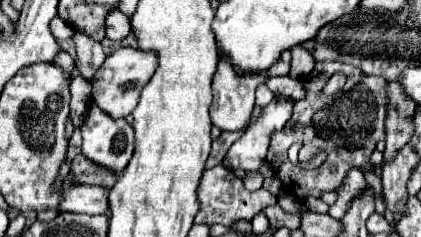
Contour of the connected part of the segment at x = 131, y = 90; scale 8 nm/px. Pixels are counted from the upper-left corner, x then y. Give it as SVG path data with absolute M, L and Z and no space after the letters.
M122 47L118 51L114 51L112 55L106 57L104 65L98 69L98 75L94 75L94 79L90 81L94 105L98 105L102 111L106 111L106 115L110 115L112 119L128 117L138 103L138 95L140 95L142 87L154 75L156 65L158 65L158 57L154 53L146 53L146 51L130 49L130 47Z

